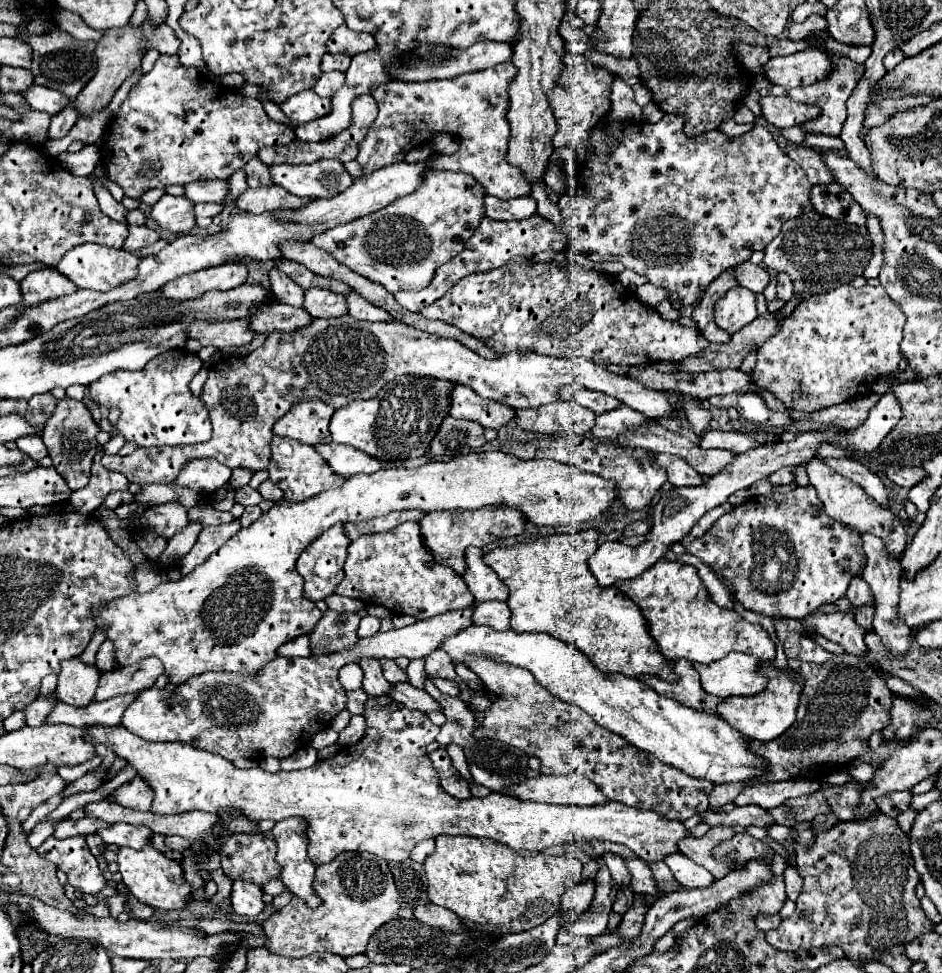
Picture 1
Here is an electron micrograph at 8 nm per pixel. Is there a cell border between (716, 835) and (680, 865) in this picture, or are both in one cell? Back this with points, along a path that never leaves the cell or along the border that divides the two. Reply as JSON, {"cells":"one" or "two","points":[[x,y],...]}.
{"cells":"two","points":[[679,852],[691,859],[691,861],[695,861],[697,865],[705,867],[716,880]]}

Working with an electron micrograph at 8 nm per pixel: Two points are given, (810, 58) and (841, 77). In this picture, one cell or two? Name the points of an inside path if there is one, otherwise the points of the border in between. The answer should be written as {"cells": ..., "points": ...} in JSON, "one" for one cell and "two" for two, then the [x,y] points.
{"cells":"two","points":[[789,90],[814,85],[817,81],[822,81],[826,76],[829,76],[830,72],[834,71],[834,66],[836,65],[830,54]]}

